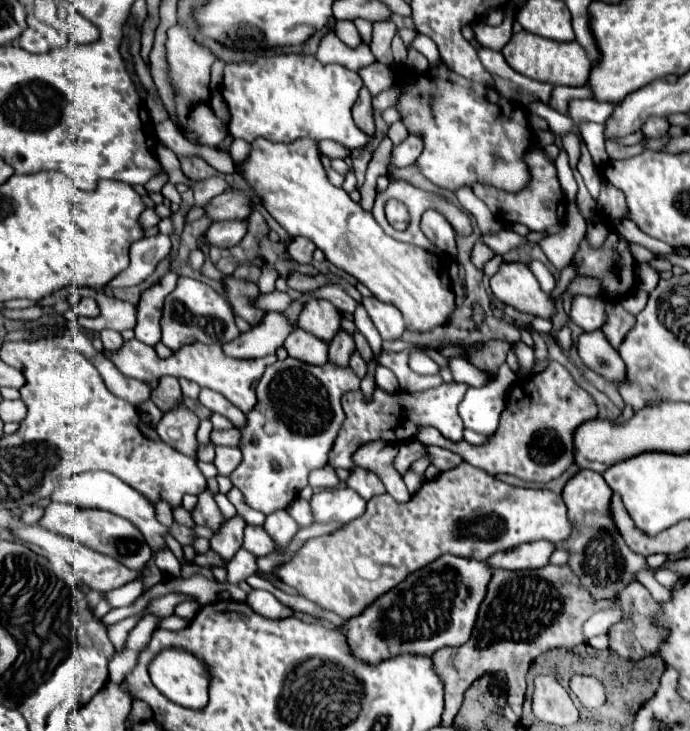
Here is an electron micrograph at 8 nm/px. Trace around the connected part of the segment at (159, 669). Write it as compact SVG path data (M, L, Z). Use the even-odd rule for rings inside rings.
M169 648L165 652L161 652L151 664L149 664L149 676L151 682L175 704L181 706L197 706L203 708L207 706L207 690L209 690L209 672L205 670L205 664L193 656L189 650L185 648Z

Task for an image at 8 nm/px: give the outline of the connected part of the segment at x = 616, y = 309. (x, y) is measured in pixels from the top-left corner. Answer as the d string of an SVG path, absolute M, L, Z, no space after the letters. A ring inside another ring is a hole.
M615 302L607 304L607 324L603 328L605 338L609 340L609 344L619 350L619 344L625 340L627 332L633 328L635 318L629 316L629 312L623 312L623 308Z

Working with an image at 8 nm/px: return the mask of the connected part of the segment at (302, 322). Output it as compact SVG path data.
M311 298L303 304L303 310L297 318L297 326L327 342L329 338L333 338L333 332L337 332L337 328L341 326L341 314L331 302Z

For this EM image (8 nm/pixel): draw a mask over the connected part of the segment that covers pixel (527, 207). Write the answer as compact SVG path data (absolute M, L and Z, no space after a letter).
M543 150L529 152L523 156L523 160L525 160L529 174L531 174L531 180L523 190L511 194L511 192L499 190L499 188L489 186L489 184L473 184L473 192L489 206L489 210L493 212L497 222L505 222L505 220L507 222L519 222L519 224L525 224L529 230L545 230L549 226L559 224L565 218L567 200L561 192L555 164L547 158L547 154Z

